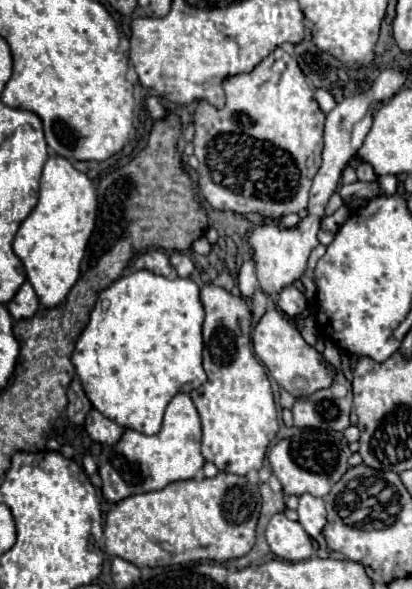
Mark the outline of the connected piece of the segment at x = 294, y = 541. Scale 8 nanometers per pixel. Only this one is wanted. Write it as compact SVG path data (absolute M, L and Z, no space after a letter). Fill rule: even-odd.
M274 514L266 526L266 540L270 550L290 562L308 560L314 552L312 538L300 526L300 522L288 520L284 514Z

